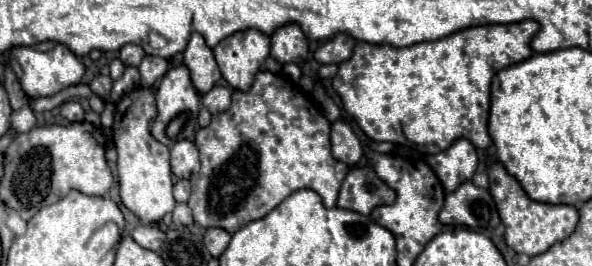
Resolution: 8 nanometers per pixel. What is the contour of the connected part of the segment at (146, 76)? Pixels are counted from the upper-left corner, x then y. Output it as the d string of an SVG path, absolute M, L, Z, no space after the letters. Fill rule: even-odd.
M146 56L144 62L140 64L140 86L156 86L158 80L166 74L168 64L160 56Z

